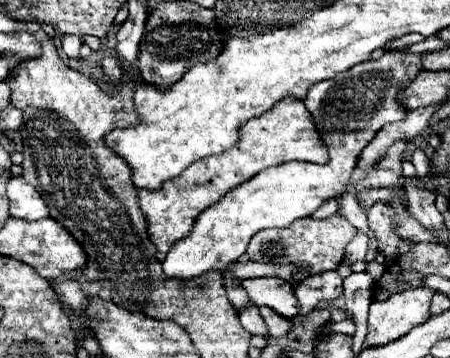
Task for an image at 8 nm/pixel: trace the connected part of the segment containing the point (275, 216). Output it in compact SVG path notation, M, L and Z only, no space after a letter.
M385 51L385 55L377 61L365 61L345 75L337 75L325 83L315 83L305 97L305 105L311 111L329 149L329 163L313 165L293 161L269 167L223 195L197 217L191 233L171 247L167 259L163 261L165 275L169 279L189 281L209 271L223 271L245 253L249 239L257 231L269 227L289 227L295 219L315 213L325 199L345 191L363 189L363 183L353 185L349 181L357 157L361 149L365 149L365 145L375 137L377 129L389 121L399 121L405 117L405 109L397 101L397 89L403 87L405 81L413 79L413 75L417 75L421 69L419 55Z

